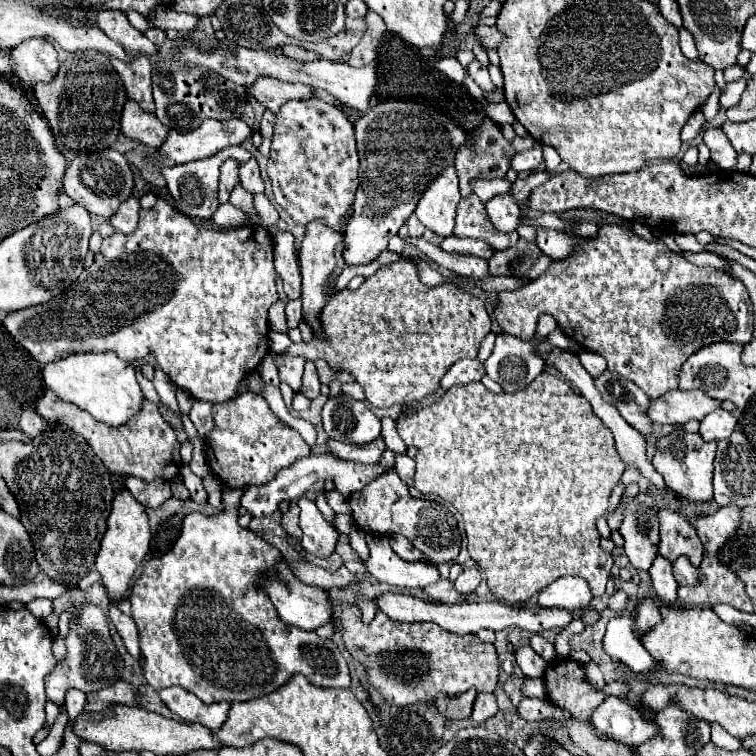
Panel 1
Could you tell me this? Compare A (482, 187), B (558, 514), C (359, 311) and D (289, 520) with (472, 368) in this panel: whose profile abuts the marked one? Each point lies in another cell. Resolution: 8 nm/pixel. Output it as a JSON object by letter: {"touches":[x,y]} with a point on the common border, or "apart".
{"A":"apart","B":{"touches":[463,384]},"C":{"touches":[452,364]},"D":"apart"}

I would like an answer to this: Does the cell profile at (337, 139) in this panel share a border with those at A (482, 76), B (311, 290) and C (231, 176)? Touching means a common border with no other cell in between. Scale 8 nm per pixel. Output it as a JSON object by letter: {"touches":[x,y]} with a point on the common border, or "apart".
{"A":"apart","B":{"touches":[325,222]},"C":"apart"}

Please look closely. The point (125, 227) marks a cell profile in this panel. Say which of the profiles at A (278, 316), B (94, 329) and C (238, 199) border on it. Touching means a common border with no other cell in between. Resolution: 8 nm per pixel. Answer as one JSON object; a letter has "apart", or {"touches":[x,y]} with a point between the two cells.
{"A":"apart","B":{"touches":[134,230]},"C":"apart"}

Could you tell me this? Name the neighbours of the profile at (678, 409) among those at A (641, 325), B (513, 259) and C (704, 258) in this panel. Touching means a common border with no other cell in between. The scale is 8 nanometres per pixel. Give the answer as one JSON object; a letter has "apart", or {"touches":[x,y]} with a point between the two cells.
{"A":{"touches":[664,393]},"B":"apart","C":"apart"}

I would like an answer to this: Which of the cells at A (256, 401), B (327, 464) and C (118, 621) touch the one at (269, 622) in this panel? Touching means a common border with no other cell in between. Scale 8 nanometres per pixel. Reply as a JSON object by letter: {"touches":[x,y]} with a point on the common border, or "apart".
{"A":{"touches":[233,487]},"B":{"touches":[242,496]},"C":{"touches":[138,635]}}

